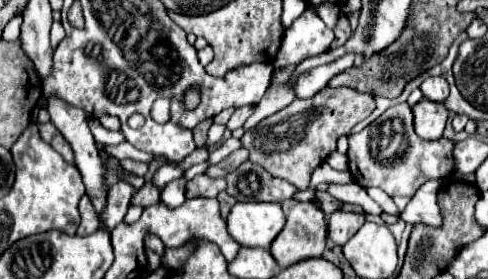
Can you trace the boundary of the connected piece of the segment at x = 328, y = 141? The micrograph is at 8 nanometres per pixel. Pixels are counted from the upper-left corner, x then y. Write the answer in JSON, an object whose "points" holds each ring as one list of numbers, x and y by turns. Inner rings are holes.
{"points":[[322,88,314,98,294,100,284,110,264,118,256,128,244,132,242,146,250,152,250,160,266,172,280,176,296,188,306,188,316,166,320,166,330,152,336,150,336,140,370,116,374,98,352,88]]}

